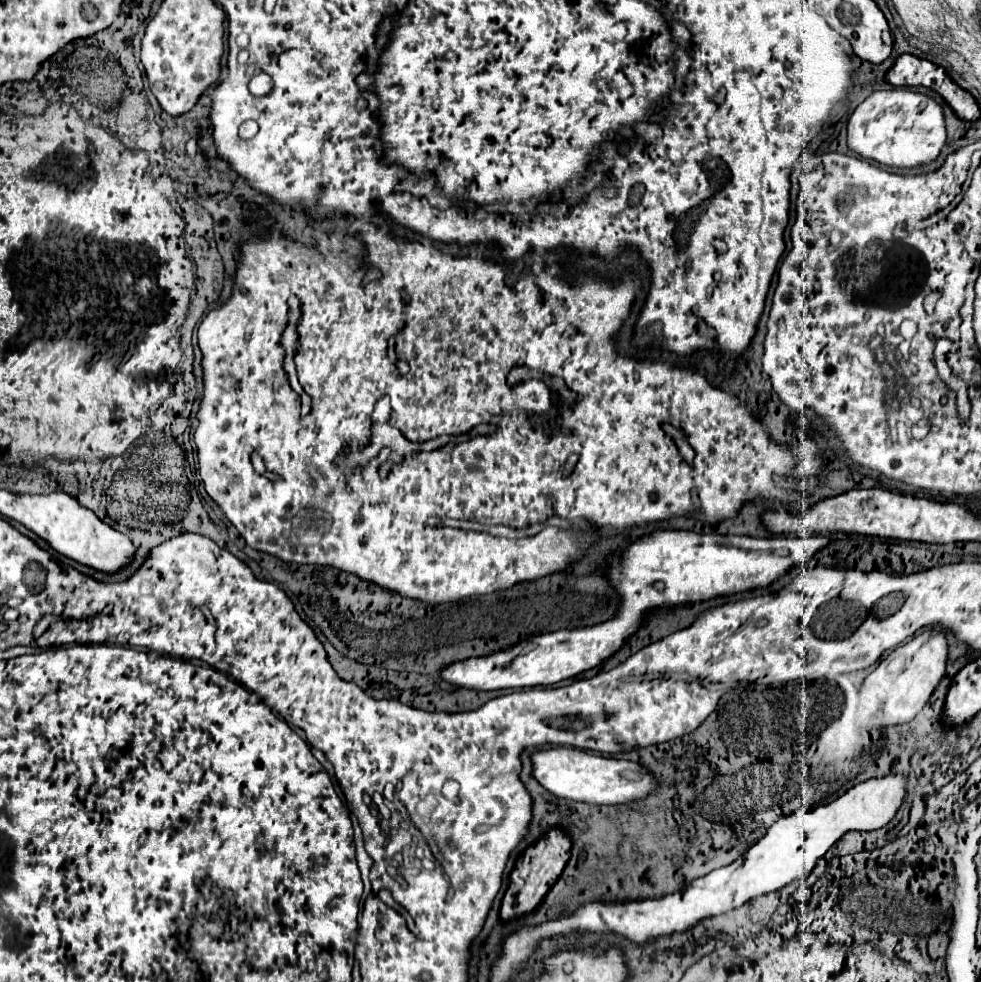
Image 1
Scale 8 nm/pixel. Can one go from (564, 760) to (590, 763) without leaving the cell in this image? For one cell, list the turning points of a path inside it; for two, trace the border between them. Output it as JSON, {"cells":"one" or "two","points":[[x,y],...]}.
{"cells":"one","points":[[577,765]]}

